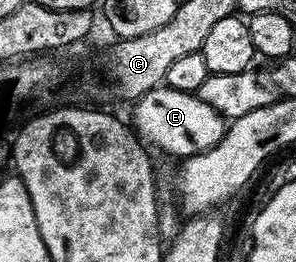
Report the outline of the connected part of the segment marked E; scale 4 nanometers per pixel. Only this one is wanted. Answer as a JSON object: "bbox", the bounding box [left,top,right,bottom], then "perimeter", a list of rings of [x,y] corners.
{"bbox":[130,87,226,159],"perimeter":[[[167,87],[151,89],[131,109],[130,125],[141,142],[147,143],[153,150],[156,148],[170,153],[175,159],[198,155],[217,145],[224,137],[226,118],[196,93],[183,93]]]}

